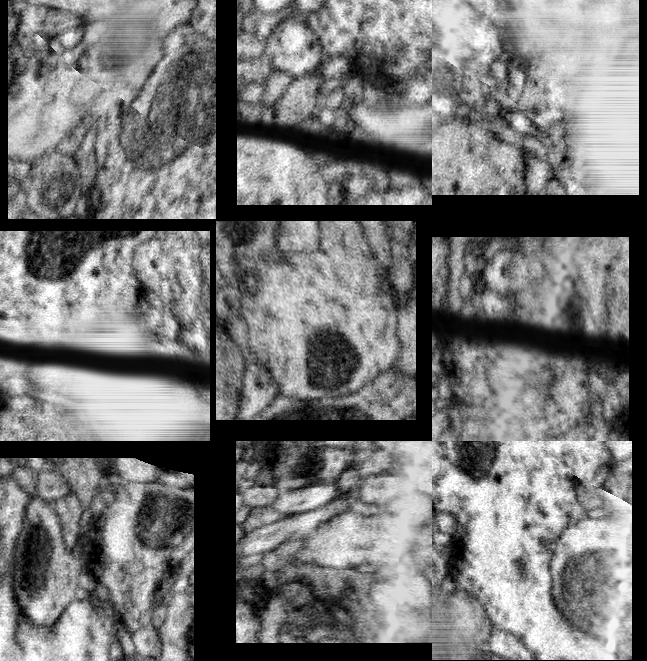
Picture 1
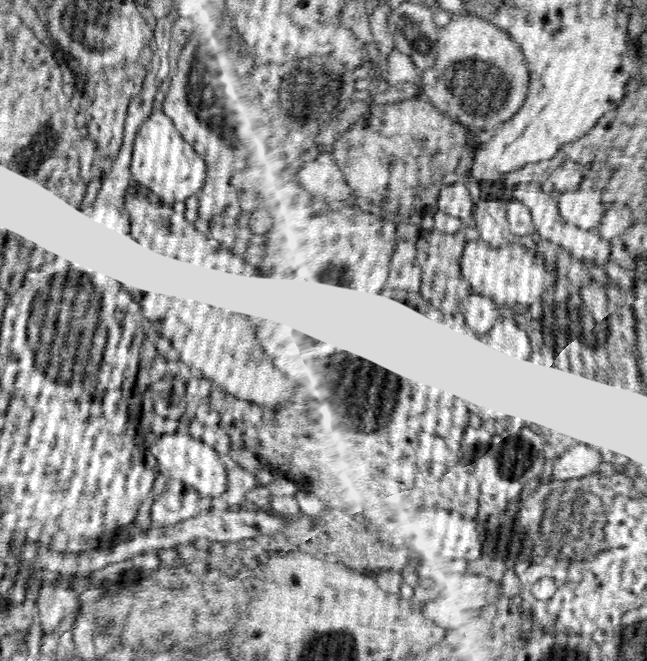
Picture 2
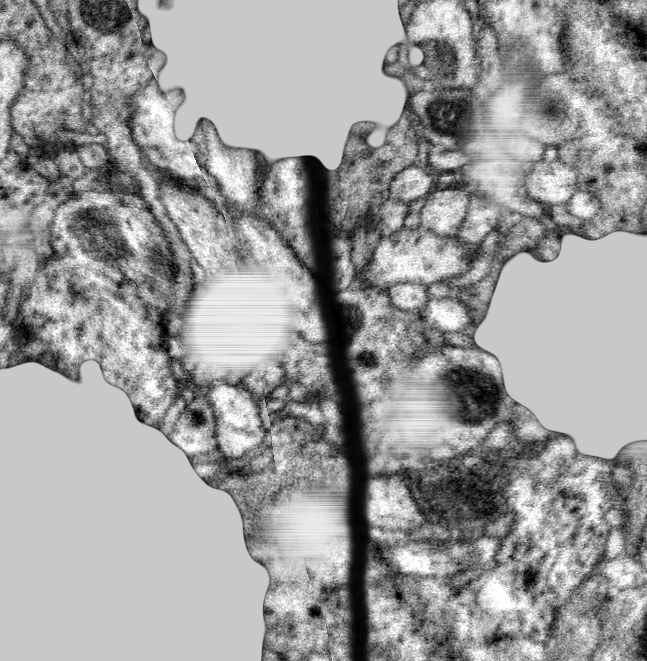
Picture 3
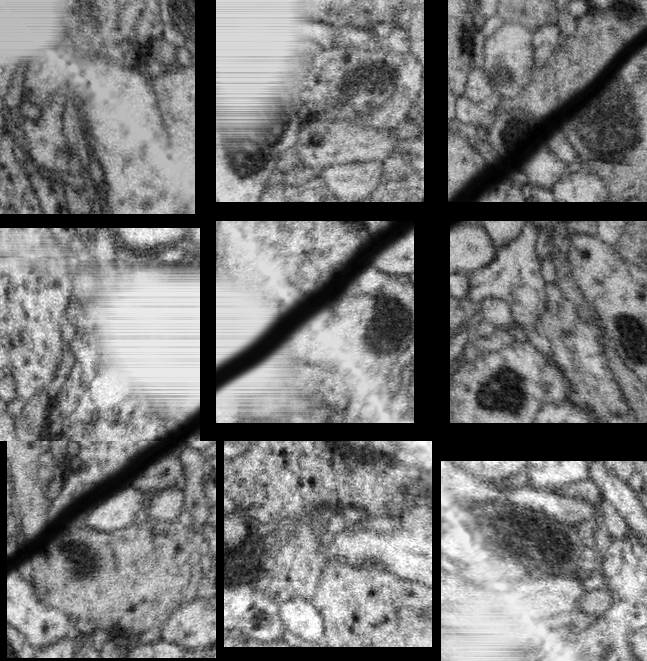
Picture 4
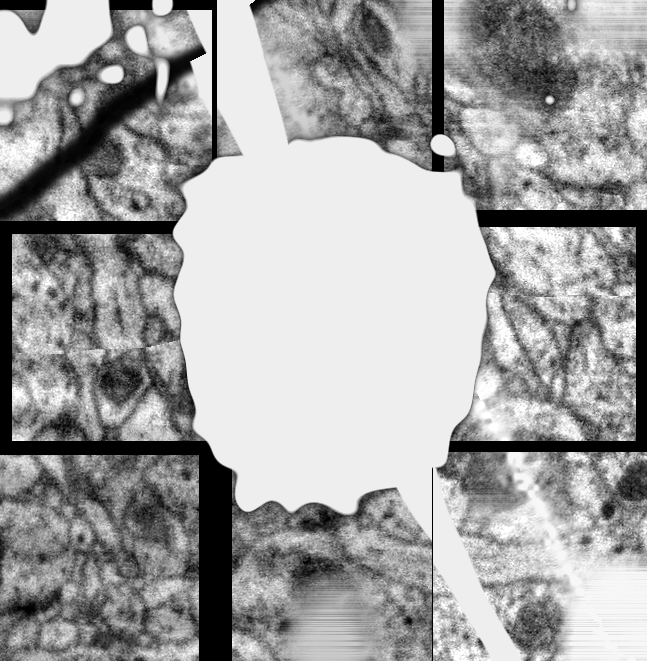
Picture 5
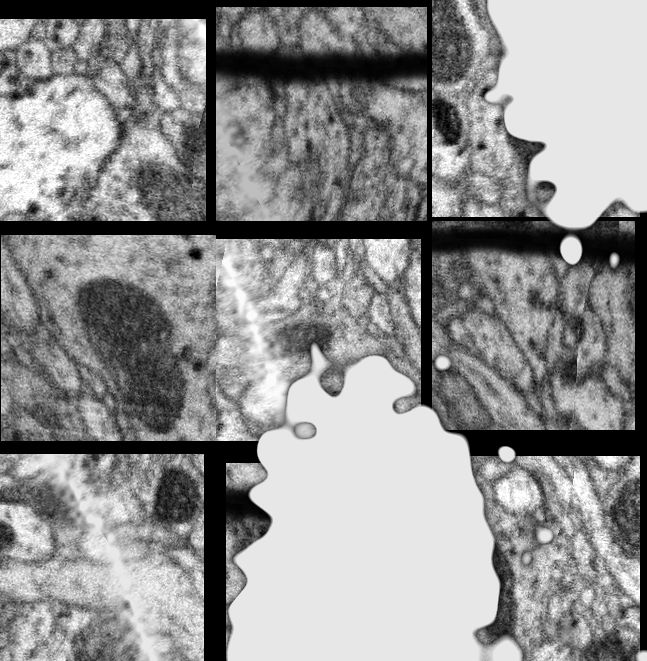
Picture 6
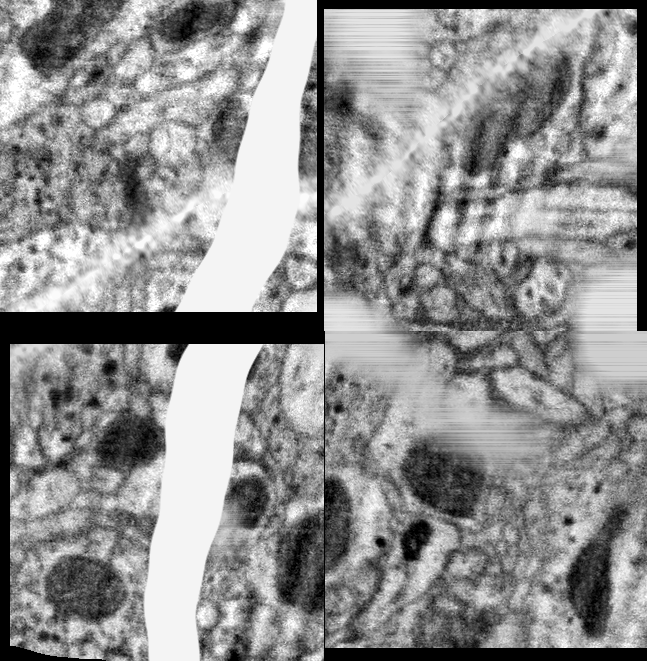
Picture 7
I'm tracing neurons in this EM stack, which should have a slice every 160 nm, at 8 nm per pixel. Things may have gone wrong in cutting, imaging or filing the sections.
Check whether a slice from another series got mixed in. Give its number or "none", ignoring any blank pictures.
none

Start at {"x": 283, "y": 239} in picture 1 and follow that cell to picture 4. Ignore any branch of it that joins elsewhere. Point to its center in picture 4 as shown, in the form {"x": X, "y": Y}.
{"x": 358, "y": 181}

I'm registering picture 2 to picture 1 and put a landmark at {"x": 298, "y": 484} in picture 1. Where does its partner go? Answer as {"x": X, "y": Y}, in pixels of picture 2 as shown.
{"x": 602, "y": 199}

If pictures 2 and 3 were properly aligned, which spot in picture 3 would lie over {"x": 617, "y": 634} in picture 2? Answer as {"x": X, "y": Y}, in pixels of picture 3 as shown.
{"x": 548, "y": 615}

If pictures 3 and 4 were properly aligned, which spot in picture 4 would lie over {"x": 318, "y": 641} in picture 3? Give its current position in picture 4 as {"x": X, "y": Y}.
{"x": 318, "y": 604}

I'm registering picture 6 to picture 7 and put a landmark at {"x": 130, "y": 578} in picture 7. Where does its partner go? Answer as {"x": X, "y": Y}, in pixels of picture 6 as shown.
{"x": 55, "y": 637}

